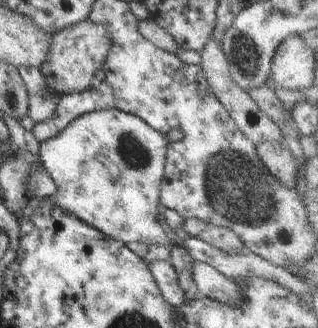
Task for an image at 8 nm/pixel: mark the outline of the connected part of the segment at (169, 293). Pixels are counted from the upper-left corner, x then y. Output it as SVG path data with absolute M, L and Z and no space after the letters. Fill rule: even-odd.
M150 261L148 263L149 273L152 274L153 281L156 282L161 296L172 307L184 305L188 298L184 295L184 290L178 281L177 273L173 265L167 261Z

